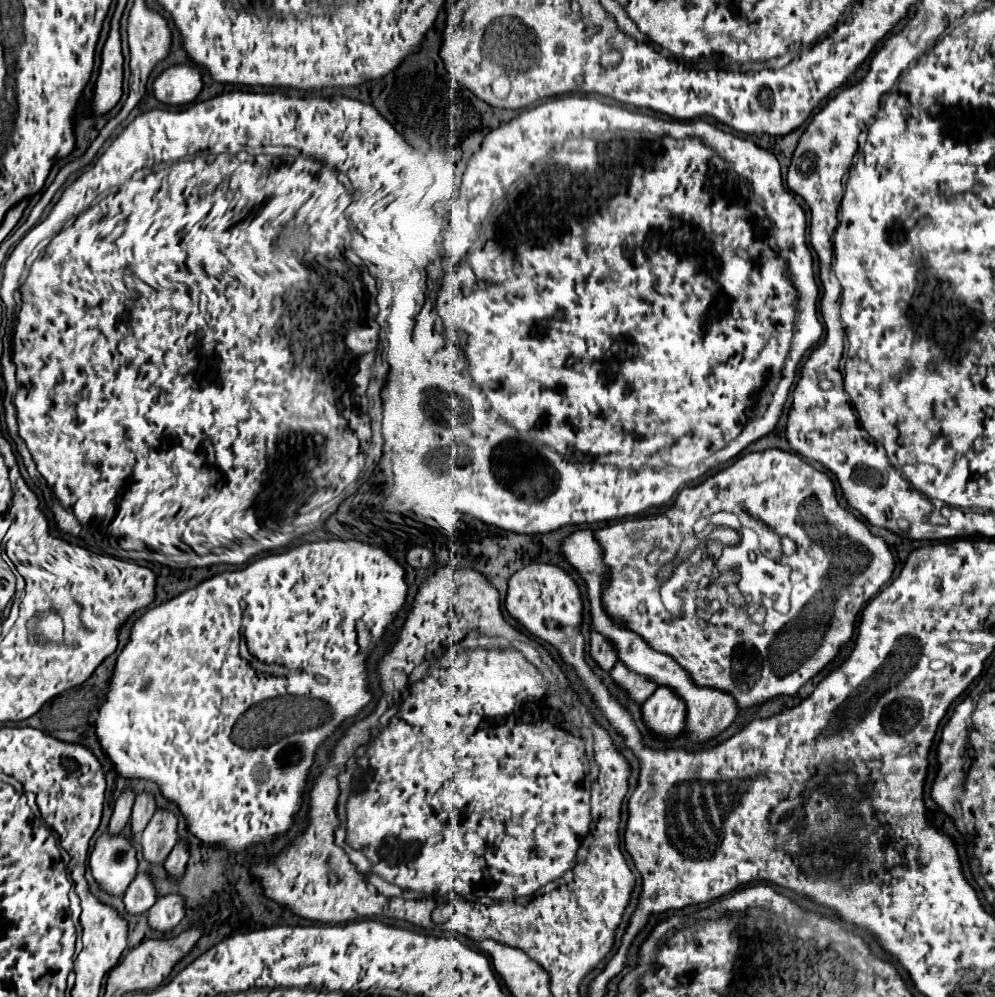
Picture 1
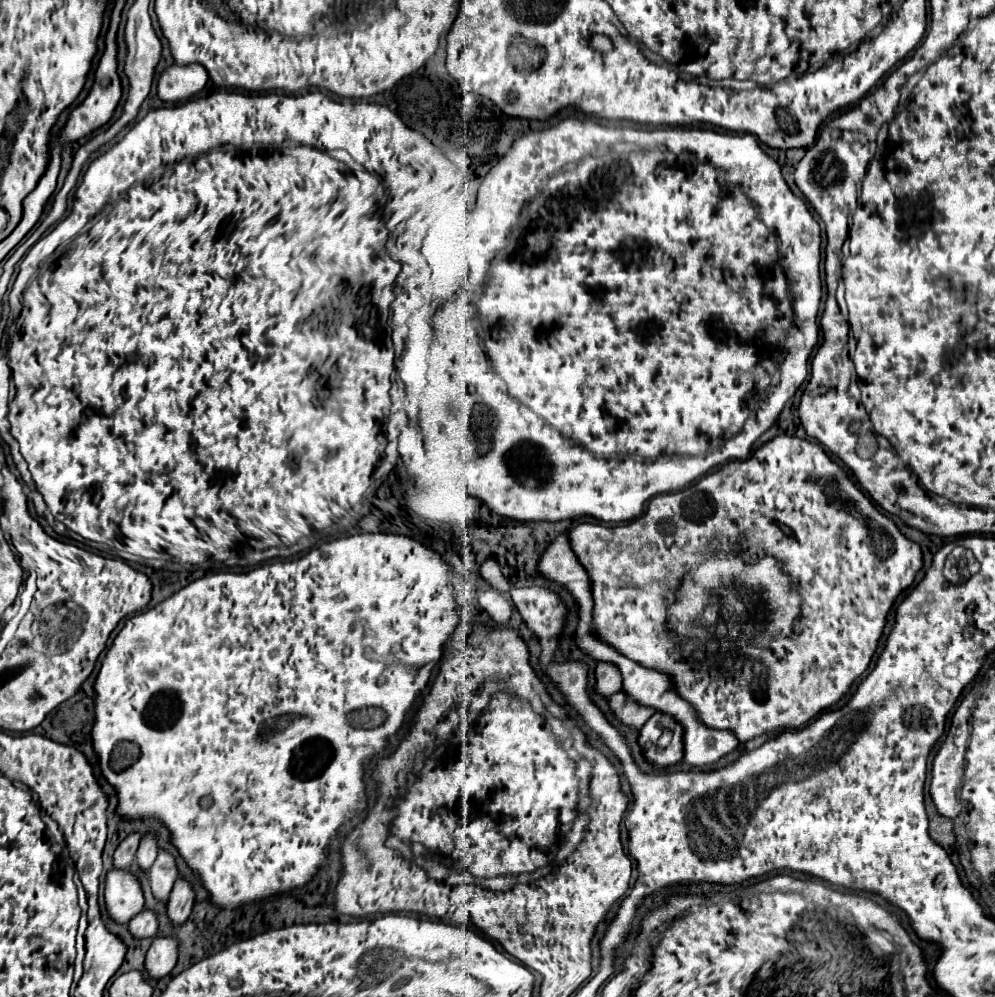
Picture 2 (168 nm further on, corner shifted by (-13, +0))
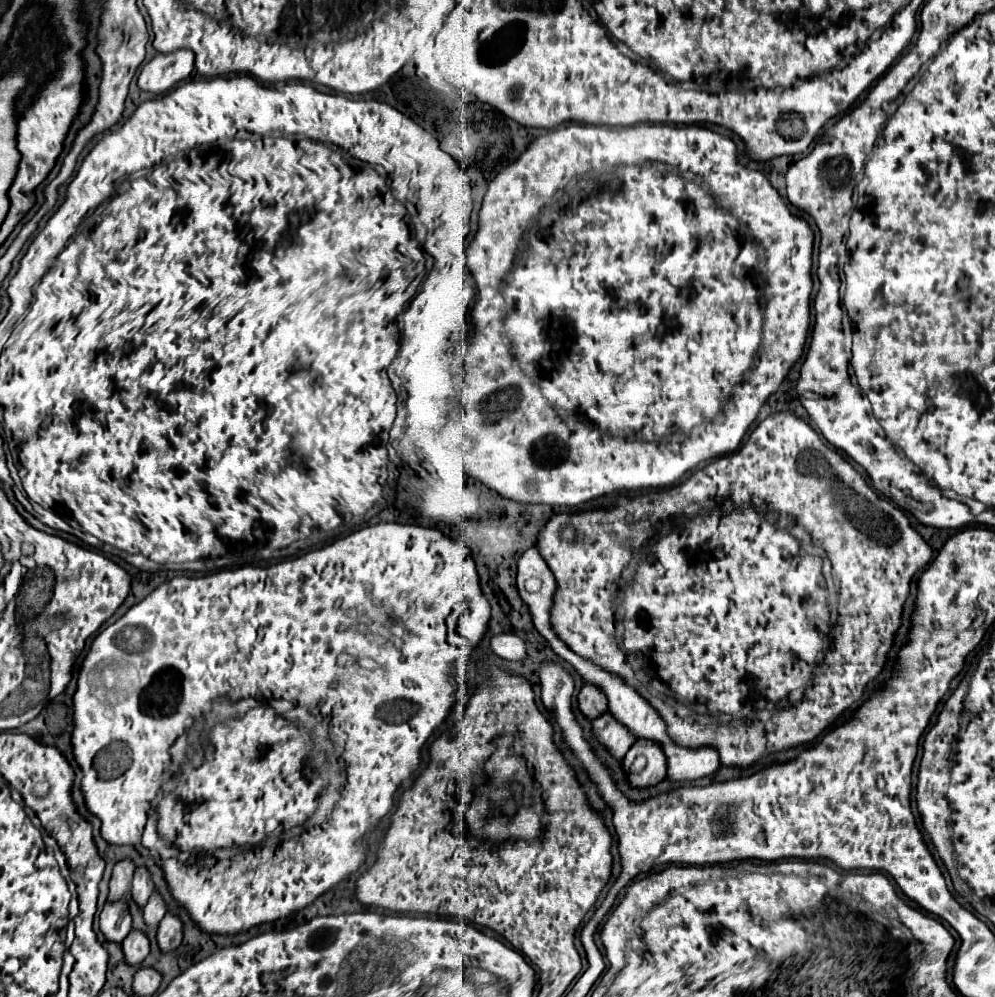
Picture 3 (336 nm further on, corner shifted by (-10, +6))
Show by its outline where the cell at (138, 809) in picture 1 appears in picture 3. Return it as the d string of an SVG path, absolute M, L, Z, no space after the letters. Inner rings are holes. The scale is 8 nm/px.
M145 866L135 868L135 874L133 874L133 888L131 888L131 894L133 894L135 902L137 902L139 906L145 906L145 904L147 904L147 898L151 896L151 892L153 892L151 872L149 872Z

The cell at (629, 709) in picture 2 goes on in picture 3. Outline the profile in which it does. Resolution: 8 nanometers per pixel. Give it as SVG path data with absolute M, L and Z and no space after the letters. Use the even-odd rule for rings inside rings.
M601 714L593 720L593 732L599 738L599 742L603 742L613 754L615 758L623 758L625 752L631 748L631 744L635 742L633 734L629 734L629 730L625 730L625 726L621 726L611 714Z

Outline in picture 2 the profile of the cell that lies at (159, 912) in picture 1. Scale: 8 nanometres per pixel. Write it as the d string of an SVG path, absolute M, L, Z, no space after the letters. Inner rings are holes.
M156 938L146 954L144 970L150 978L164 978L176 966L178 958L178 942L174 938Z

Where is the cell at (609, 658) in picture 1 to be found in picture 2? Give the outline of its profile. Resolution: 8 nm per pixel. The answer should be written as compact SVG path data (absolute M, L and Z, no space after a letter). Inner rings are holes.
M598 664L596 666L596 692L610 698L612 694L620 692L620 672L612 664Z

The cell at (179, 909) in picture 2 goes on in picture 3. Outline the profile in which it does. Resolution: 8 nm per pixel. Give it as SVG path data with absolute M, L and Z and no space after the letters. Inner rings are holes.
M167 912L159 922L159 932L157 932L159 948L163 952L171 952L181 944L181 938L183 938L183 922L179 914Z

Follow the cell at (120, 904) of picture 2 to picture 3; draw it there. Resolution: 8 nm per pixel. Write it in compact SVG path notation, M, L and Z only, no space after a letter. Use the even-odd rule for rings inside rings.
M121 898L121 902L105 902L99 914L99 928L107 940L123 942L131 930L131 914L125 898Z

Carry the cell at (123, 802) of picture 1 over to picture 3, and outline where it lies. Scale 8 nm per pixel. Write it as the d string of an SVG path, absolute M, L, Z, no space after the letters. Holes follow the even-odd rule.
M123 858L113 866L113 874L109 882L109 900L125 898L125 894L131 890L133 870L135 870L135 864L131 858Z

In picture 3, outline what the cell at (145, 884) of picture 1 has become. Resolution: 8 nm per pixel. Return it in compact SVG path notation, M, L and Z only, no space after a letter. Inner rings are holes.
M131 930L123 942L123 954L129 964L141 964L143 958L149 954L149 938L143 930Z

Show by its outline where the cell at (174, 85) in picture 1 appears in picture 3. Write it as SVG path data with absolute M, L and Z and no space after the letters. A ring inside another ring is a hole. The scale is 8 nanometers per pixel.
M175 50L171 54L157 54L145 64L139 76L139 88L151 94L165 94L179 82L187 80L195 70L195 54L191 50Z

